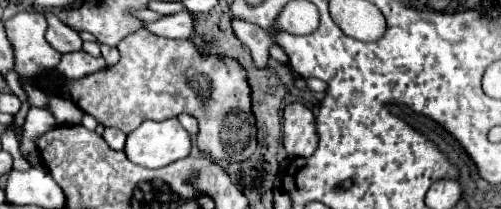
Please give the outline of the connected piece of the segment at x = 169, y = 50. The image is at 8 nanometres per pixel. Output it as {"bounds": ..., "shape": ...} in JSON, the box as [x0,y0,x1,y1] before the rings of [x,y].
{"bounds":[37,30,257,162],"shape":[[[149,30],[129,34],[119,42],[121,58],[115,66],[93,72],[75,82],[67,82],[57,70],[39,78],[37,86],[55,82],[67,88],[73,102],[97,118],[103,126],[115,126],[129,134],[143,120],[169,120],[179,114],[191,114],[199,122],[197,146],[213,158],[225,162],[247,160],[257,148],[257,126],[251,110],[251,86],[245,68],[233,58],[203,56],[191,40],[171,40]]]}

